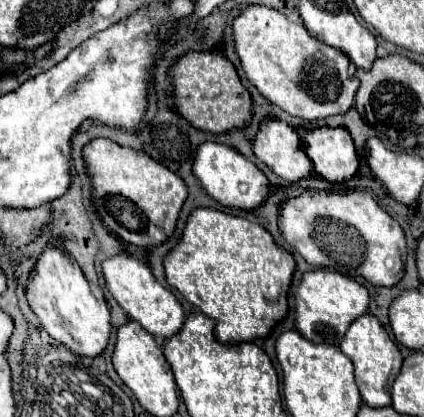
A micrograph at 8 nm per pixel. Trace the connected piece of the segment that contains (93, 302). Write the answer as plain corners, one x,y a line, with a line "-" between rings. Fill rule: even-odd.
47,246
43,254
37,258
37,264
29,276
25,298
33,310
33,314
39,318
41,328
55,340
71,348
73,352
81,356
99,356
107,342
109,342
109,308
105,302
99,302
89,282
85,280
81,268
77,262
69,258
67,252
55,246

